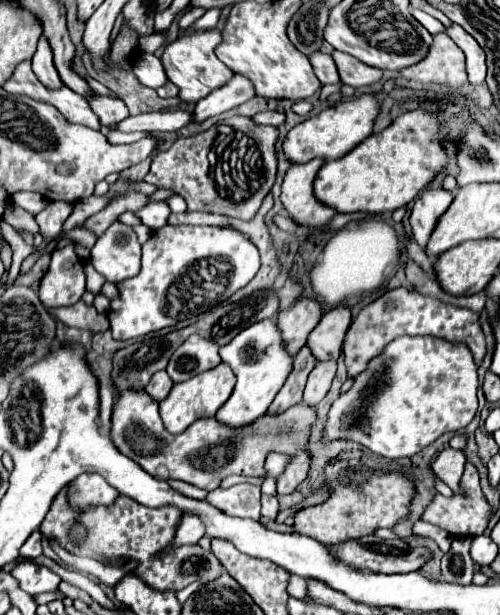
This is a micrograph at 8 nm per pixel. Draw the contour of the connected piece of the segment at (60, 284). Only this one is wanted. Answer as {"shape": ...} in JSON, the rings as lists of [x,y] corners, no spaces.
{"shape":[[[76,244],[52,252],[52,262],[40,280],[40,300],[44,306],[70,306],[86,292],[86,260],[76,254]]]}

